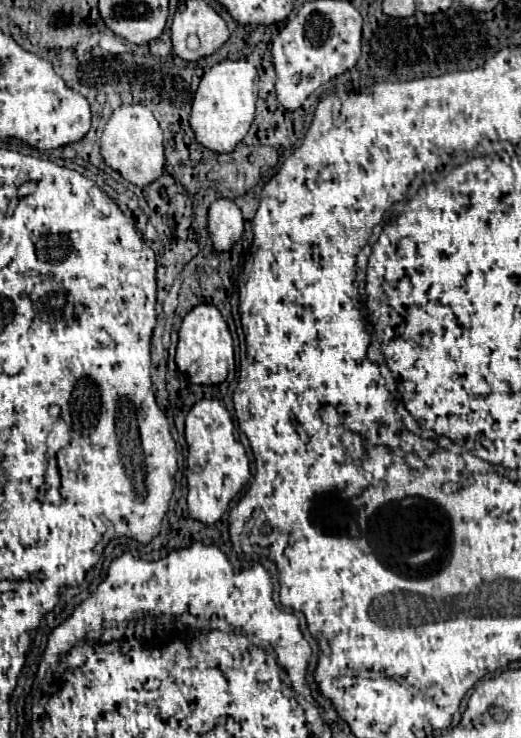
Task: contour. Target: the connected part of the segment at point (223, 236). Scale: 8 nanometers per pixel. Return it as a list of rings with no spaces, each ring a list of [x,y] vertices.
[[[219,198],[209,208],[209,238],[215,250],[229,250],[243,234],[243,216],[233,200]]]

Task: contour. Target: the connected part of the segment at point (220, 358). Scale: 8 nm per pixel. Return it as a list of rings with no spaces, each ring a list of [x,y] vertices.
[[[199,304],[183,318],[175,362],[179,372],[185,374],[191,384],[216,385],[227,378],[230,368],[235,364],[233,338],[215,306]]]

